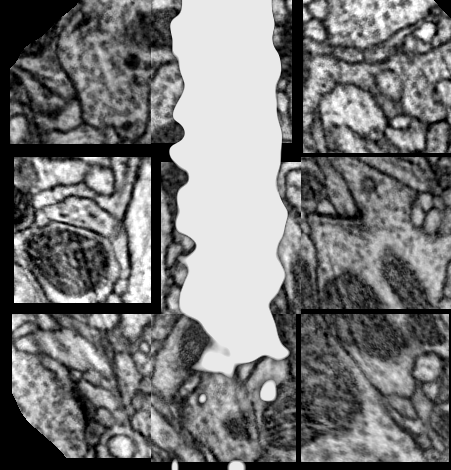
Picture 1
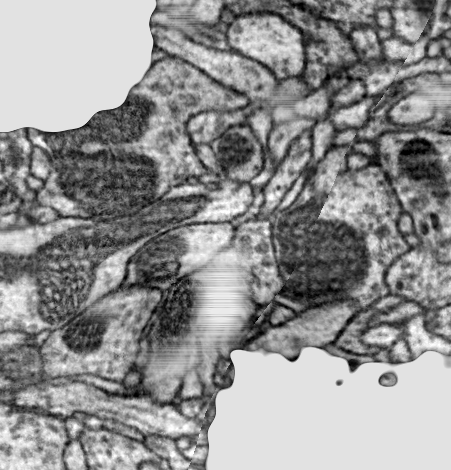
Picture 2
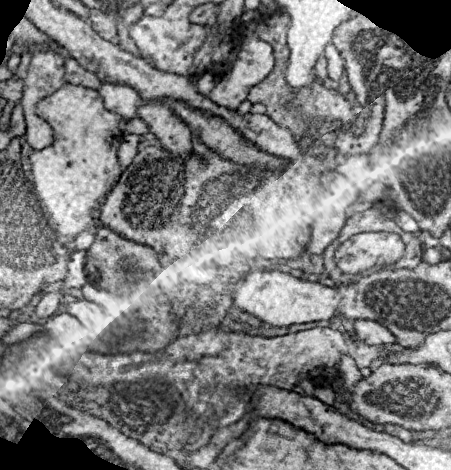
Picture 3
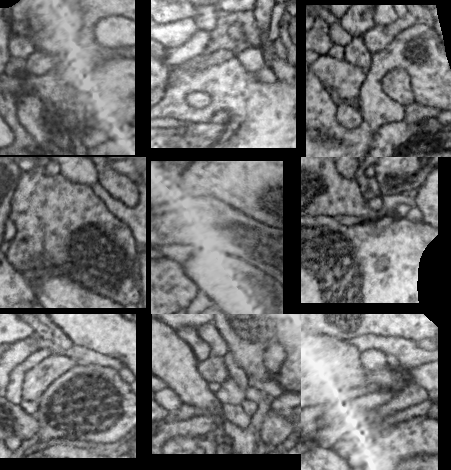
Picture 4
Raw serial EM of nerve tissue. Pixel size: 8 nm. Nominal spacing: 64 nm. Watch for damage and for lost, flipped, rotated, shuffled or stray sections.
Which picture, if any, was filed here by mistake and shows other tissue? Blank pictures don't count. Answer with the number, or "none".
3

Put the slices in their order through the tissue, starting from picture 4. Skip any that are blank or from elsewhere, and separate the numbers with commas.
4, 1, 2

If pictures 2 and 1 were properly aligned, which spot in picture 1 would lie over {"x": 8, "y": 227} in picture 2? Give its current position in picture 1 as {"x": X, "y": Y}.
{"x": 415, "y": 438}

